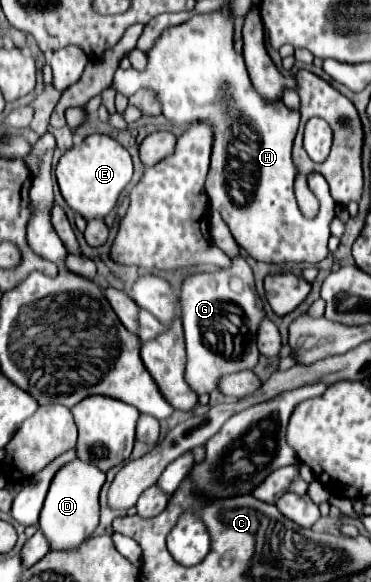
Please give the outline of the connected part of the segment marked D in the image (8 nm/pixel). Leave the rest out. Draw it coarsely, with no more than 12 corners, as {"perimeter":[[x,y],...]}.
{"perimeter":[[80,458],[52,478],[40,528],[52,550],[98,526],[106,474]]}

